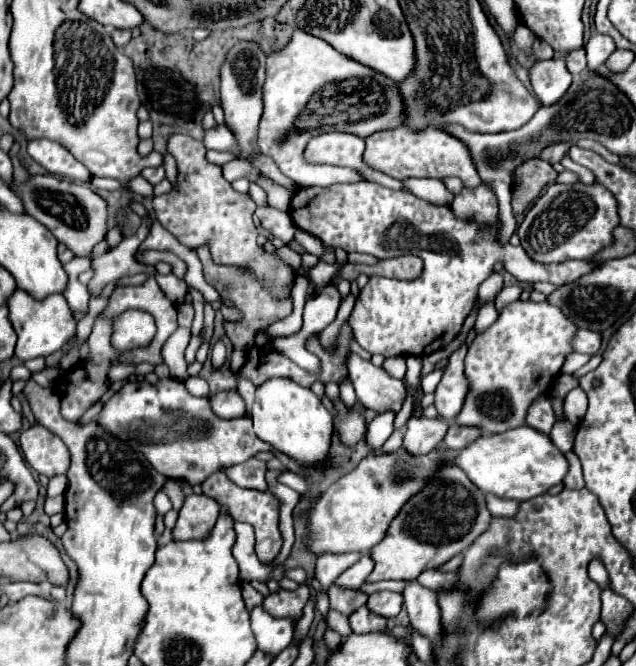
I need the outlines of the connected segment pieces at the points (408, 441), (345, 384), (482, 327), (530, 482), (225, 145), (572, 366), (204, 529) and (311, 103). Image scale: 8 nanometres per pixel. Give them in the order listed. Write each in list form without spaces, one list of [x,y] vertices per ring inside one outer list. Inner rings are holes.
[[[425,416],[411,418],[407,422],[403,446],[415,454],[429,452],[431,448],[437,448],[443,442],[447,428],[449,428],[449,422],[443,420],[441,416],[437,416],[437,418],[425,418]]]
[[[343,378],[343,380],[339,382],[339,392],[341,392],[341,398],[345,400],[347,406],[357,404],[357,396],[355,396],[355,390],[353,390],[353,384],[351,384],[349,378]]]
[[[487,304],[485,308],[481,308],[477,320],[475,320],[475,332],[481,334],[485,332],[493,322],[497,320],[497,312],[495,312],[495,306],[493,304]]]
[[[519,426],[511,432],[485,434],[465,450],[457,454],[457,466],[467,472],[469,480],[481,488],[481,492],[495,492],[497,496],[511,498],[517,502],[531,500],[545,494],[555,484],[563,482],[569,462],[561,450],[551,442],[551,438],[531,426]]]
[[[217,126],[215,130],[207,130],[203,144],[207,150],[219,150],[219,152],[233,152],[239,154],[239,146],[237,140],[233,138],[233,134],[227,130],[227,126]]]
[[[569,354],[567,358],[565,358],[565,362],[563,362],[563,368],[561,368],[561,372],[563,374],[573,374],[575,370],[579,370],[583,364],[587,364],[587,360],[589,360],[589,356],[583,356],[583,354]]]
[[[187,496],[179,520],[173,528],[173,540],[203,540],[213,530],[221,506],[209,496]]]
[[[297,30],[295,36],[291,38],[291,44],[287,44],[283,52],[275,52],[273,56],[267,58],[267,80],[263,86],[263,102],[265,102],[265,110],[257,130],[257,146],[263,154],[271,156],[279,166],[279,170],[299,186],[327,187],[339,182],[351,184],[365,180],[365,176],[353,168],[327,164],[314,165],[306,162],[303,158],[303,150],[311,136],[325,132],[351,132],[357,136],[369,136],[379,130],[399,128],[407,120],[407,108],[399,92],[399,84],[395,80],[337,52],[335,48],[331,48],[331,44],[319,40],[317,36],[305,30]]]

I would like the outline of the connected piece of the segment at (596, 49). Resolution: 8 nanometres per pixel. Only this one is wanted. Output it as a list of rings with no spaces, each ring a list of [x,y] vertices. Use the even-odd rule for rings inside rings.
[[[593,34],[591,40],[587,42],[585,46],[587,50],[587,62],[589,62],[589,68],[599,68],[601,64],[607,62],[607,58],[615,52],[615,42],[611,36],[605,36],[605,34]]]

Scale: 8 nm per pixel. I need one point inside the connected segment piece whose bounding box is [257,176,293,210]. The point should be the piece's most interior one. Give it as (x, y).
(278, 196)

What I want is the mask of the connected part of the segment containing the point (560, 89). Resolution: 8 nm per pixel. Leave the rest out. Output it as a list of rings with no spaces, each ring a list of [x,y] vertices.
[[[537,60],[529,70],[529,80],[543,106],[555,104],[571,86],[571,74],[563,60]]]

